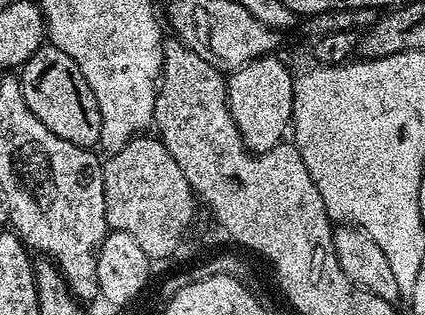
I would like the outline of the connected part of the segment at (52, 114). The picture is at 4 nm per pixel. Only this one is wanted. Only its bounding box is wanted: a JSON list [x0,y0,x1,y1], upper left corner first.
[20,45,100,149]

